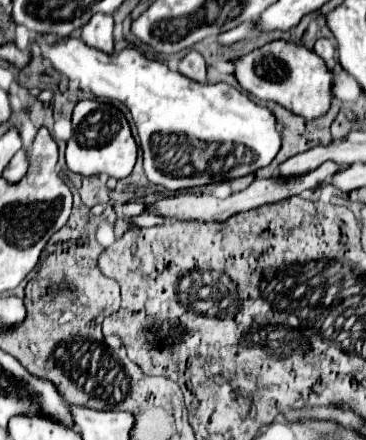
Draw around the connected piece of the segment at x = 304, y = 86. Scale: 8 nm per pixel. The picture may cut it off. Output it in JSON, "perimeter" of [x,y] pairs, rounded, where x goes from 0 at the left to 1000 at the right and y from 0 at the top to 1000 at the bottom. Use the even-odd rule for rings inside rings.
{"perimeter":[[[773,89],[740,93],[708,111],[691,111],[675,125],[642,130],[637,148],[642,148],[637,170],[653,184],[653,193],[713,230],[762,234],[779,248],[833,270],[866,270],[888,261],[899,248],[904,166],[888,139],[872,125],[861,125],[850,111],[833,111],[828,102],[773,93]]]}

